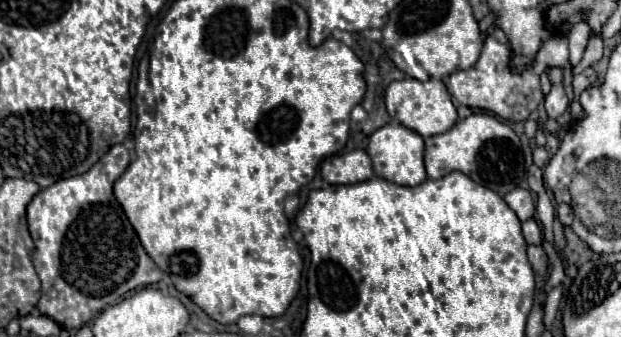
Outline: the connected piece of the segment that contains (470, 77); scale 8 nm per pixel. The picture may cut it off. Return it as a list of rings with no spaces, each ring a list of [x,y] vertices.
[[[559,31],[551,39],[543,43],[539,53],[535,55],[531,67],[523,71],[511,69],[511,47],[505,43],[499,43],[493,35],[489,35],[483,43],[483,51],[479,61],[465,69],[465,71],[455,71],[453,75],[447,77],[447,89],[457,99],[461,105],[471,107],[471,109],[485,109],[495,115],[499,115],[505,121],[525,121],[537,105],[543,101],[541,87],[539,87],[539,75],[545,67],[567,67],[569,65],[569,51],[567,51],[567,31]]]

